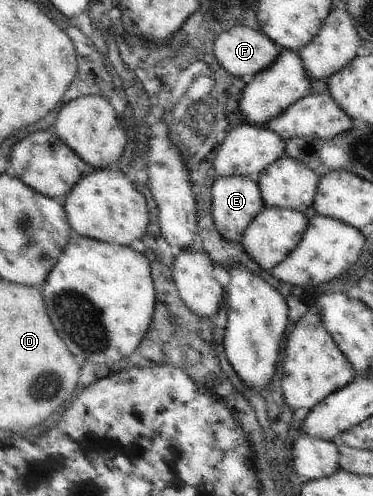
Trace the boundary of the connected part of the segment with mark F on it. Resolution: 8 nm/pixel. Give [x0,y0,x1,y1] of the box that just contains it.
[213,23,282,78]

